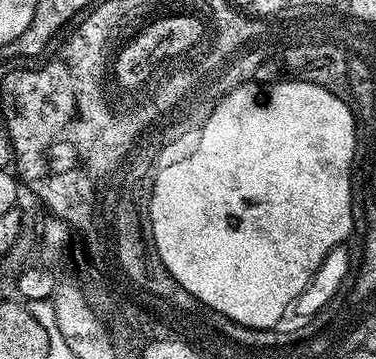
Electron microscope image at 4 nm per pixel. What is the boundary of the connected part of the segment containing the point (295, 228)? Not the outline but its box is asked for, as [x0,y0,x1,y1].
[150,79,355,331]

